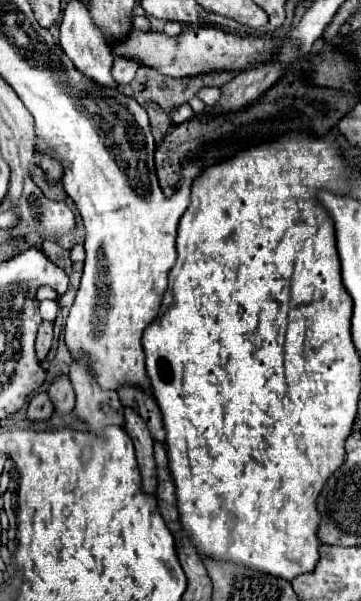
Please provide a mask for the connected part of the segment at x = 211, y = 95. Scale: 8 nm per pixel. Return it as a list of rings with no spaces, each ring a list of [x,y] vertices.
[[[202,88],[198,92],[198,98],[206,104],[206,106],[214,106],[220,98],[222,98],[222,90],[220,88]]]

